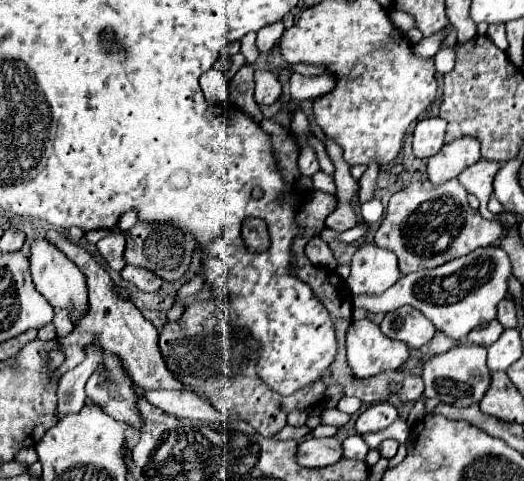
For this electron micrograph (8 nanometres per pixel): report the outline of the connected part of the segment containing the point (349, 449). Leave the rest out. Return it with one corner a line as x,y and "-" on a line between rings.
353,435
353,437
347,437
343,441
343,457
345,459
359,459
359,461
365,461
369,453
369,447
365,443
365,439
361,435

